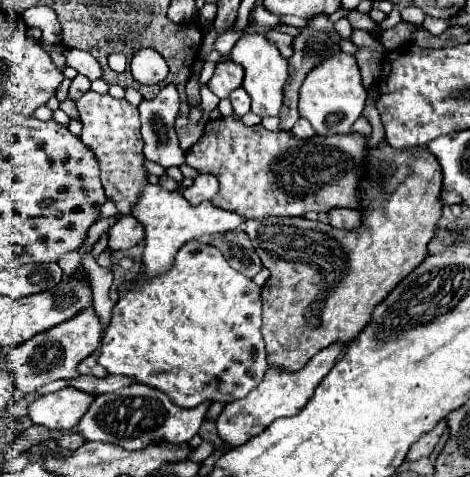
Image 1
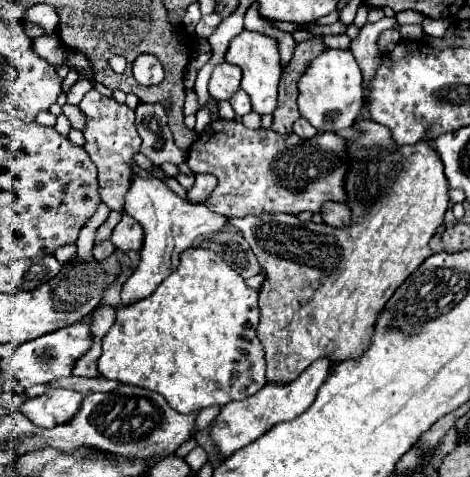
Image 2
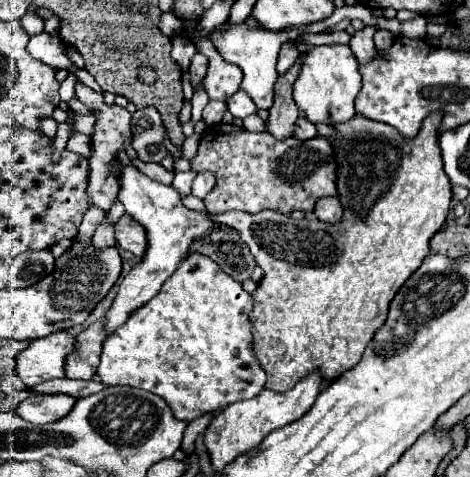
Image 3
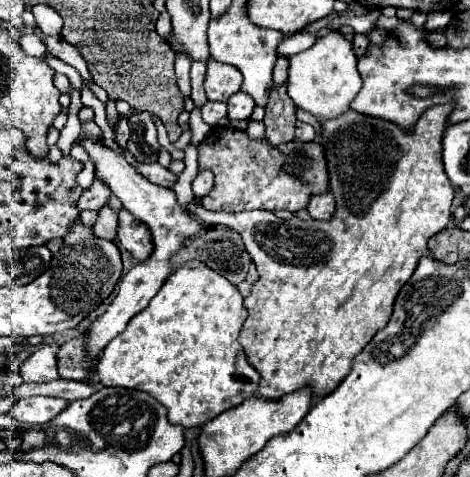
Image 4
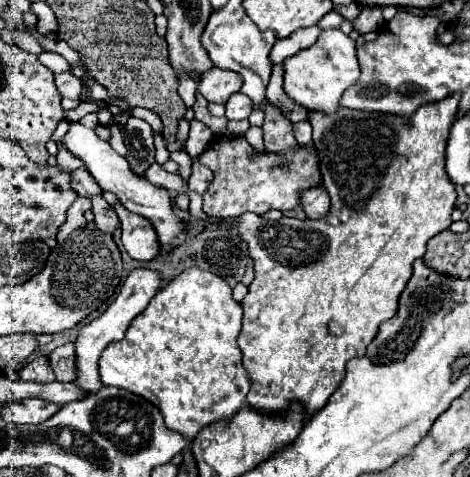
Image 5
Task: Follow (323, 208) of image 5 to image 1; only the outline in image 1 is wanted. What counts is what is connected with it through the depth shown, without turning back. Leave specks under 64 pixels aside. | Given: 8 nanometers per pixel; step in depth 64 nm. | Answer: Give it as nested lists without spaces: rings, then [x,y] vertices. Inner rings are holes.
[[[334,208],[330,214],[330,224],[340,230],[358,230],[362,224],[362,212],[350,208]]]

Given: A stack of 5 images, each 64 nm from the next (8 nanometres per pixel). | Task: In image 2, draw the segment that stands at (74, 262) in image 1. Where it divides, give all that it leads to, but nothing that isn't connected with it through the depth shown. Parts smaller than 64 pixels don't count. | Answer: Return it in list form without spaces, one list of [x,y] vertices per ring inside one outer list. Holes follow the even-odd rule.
[[[68,244],[56,250],[54,256],[60,264],[66,264],[74,260],[77,255],[77,247],[75,244]]]

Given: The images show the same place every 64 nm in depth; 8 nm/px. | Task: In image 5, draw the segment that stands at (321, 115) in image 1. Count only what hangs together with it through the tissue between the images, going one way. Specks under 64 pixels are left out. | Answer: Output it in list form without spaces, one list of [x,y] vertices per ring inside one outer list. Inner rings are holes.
[[[324,30],[314,46],[300,50],[284,60],[284,92],[306,110],[334,114],[340,108],[342,94],[356,84],[360,68],[356,60],[356,44],[342,30]]]

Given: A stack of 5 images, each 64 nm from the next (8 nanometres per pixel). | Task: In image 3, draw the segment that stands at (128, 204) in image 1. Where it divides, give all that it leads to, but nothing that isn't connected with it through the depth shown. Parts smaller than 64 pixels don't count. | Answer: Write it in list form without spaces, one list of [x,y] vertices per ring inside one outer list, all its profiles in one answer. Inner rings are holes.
[[[76,82],[76,96],[96,116],[96,124],[94,124],[94,130],[90,134],[92,140],[90,140],[88,194],[92,196],[94,206],[108,208],[118,200],[118,192],[120,192],[120,162],[118,162],[118,156],[120,156],[120,152],[126,152],[126,146],[132,146],[132,140],[134,140],[134,134],[132,134],[132,128],[130,128],[132,114],[118,104],[106,104],[104,96],[100,92],[94,92],[92,88],[84,86],[82,82]]]

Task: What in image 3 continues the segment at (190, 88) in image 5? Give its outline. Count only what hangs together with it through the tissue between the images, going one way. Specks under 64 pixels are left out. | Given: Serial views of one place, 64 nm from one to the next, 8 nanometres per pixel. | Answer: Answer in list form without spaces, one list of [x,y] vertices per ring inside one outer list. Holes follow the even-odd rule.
[[[174,37],[172,38],[172,51],[171,56],[180,64],[182,68],[182,74],[184,74],[190,65],[190,60],[196,53],[195,46],[190,43],[186,42],[181,37]]]

